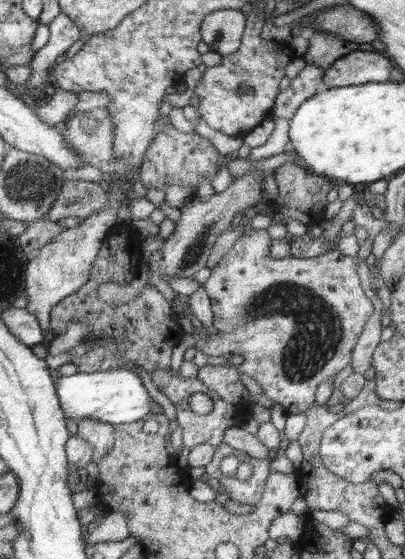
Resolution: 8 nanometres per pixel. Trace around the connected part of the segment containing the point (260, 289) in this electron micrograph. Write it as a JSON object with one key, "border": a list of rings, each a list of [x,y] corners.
{"border":[[[265,229],[253,230],[249,235],[243,234],[221,258],[221,261],[214,268],[211,268],[211,274],[209,279],[203,284],[203,288],[205,288],[212,304],[214,316],[212,328],[215,328],[216,331],[209,333],[208,337],[204,340],[199,339],[194,348],[207,355],[207,357],[216,356],[228,360],[233,356],[242,356],[245,360],[238,366],[238,372],[247,374],[247,376],[256,380],[267,397],[275,403],[281,404],[287,414],[297,414],[298,412],[304,412],[316,402],[316,392],[318,392],[318,386],[322,382],[325,382],[328,378],[334,378],[350,363],[352,351],[357,344],[360,334],[363,332],[365,323],[375,314],[373,312],[375,308],[373,308],[371,300],[367,298],[365,290],[361,288],[361,282],[359,282],[359,276],[357,276],[357,260],[361,259],[362,262],[365,262],[365,260],[371,260],[372,258],[372,240],[365,240],[360,245],[360,251],[357,256],[345,256],[338,250],[333,249],[331,252],[312,258],[296,258],[292,256],[287,258],[271,258],[269,256],[269,249],[272,242],[273,239],[271,239]]]}

